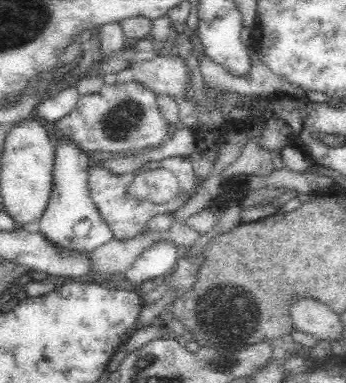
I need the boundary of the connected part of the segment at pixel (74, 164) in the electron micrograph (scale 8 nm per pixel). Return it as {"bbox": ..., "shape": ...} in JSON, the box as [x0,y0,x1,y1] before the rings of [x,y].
{"bbox":[40,135,112,251],"shape":[[[63,135],[61,139],[53,141],[55,158],[53,160],[53,189],[47,201],[47,207],[40,217],[40,231],[53,243],[79,248],[79,250],[93,251],[97,246],[111,241],[112,231],[96,208],[90,197],[88,169],[91,156],[85,153],[73,142],[73,139]]]}

